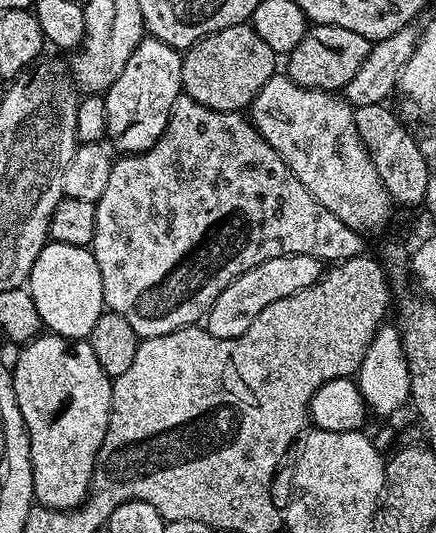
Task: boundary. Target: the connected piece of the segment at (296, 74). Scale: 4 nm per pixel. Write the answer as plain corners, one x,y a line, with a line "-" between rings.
312,25
286,56
286,73
298,85
313,87
319,91
339,92
362,69
370,53
372,43
362,33
350,29
338,29
338,25

